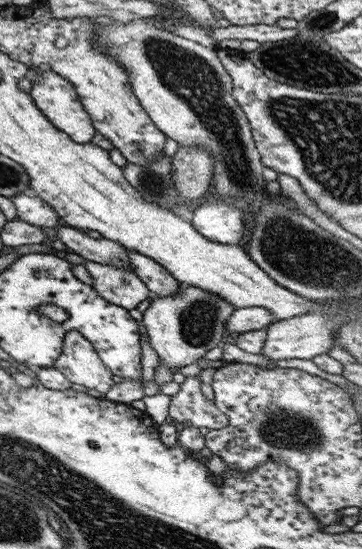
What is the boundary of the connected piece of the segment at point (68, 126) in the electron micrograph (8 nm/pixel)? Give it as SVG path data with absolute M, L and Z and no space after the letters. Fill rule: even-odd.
M43 71L35 74L32 81L31 90L28 93L29 99L33 100L33 104L37 110L61 132L65 132L73 142L77 144L85 144L90 142L92 136L96 133L93 128L91 119L79 102L73 86L61 76L55 74L53 71Z

